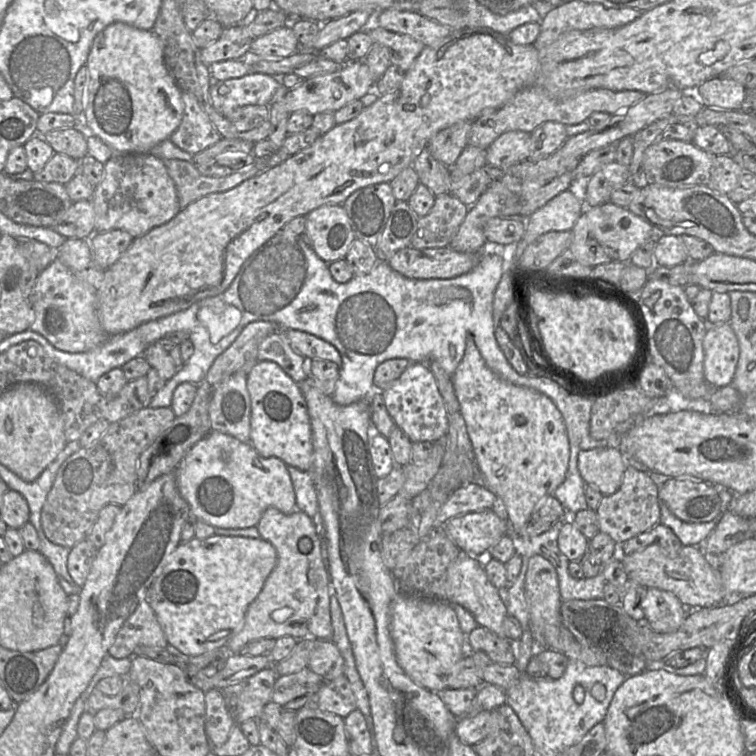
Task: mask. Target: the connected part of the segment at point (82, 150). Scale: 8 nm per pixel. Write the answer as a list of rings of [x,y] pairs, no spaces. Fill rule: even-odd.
[[[59,128],[40,135],[55,153],[80,161],[88,155],[87,137],[74,128]]]

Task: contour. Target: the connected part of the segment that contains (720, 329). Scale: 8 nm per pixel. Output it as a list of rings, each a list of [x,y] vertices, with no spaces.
[[[729,323],[709,325],[703,339],[703,375],[715,388],[731,385],[739,359],[739,343]]]

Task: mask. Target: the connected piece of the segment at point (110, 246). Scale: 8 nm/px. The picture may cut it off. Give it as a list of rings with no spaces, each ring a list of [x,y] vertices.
[[[124,230],[95,232],[89,240],[94,263],[107,270],[127,251],[134,239]]]

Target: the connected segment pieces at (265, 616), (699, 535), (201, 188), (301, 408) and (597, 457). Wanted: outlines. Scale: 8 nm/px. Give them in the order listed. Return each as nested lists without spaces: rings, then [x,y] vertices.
[[[271,507],[264,511],[256,528],[261,538],[275,547],[277,564],[258,596],[248,606],[237,634],[226,644],[230,654],[238,654],[246,644],[260,638],[278,639],[292,636],[296,639],[311,637],[332,641],[333,627],[330,613],[332,589],[324,562],[322,540],[313,517],[300,510],[287,515]]]
[[[660,501],[659,506],[659,523],[672,529],[684,546],[702,545],[716,527],[716,520],[703,523],[685,522],[676,517],[664,502]]]
[[[179,159],[165,162],[175,184],[181,209],[209,194],[228,191],[262,172],[256,161],[235,174],[208,177],[201,175],[192,162]]]
[[[261,361],[247,374],[246,384],[251,400],[249,443],[262,457],[276,457],[287,466],[309,472],[313,463],[312,431],[298,383],[278,364]]]
[[[615,445],[596,447],[578,454],[578,470],[584,482],[596,488],[603,495],[611,495],[620,488],[627,464],[625,455]]]

